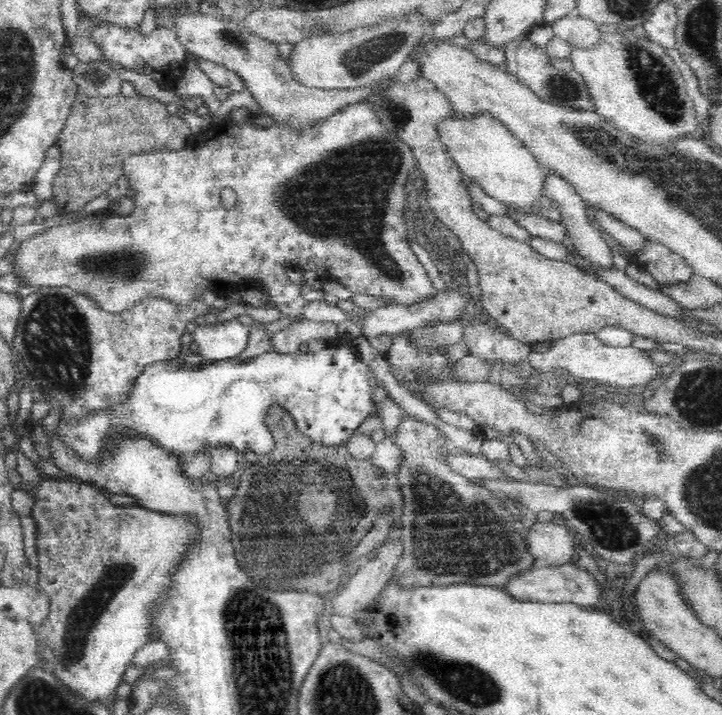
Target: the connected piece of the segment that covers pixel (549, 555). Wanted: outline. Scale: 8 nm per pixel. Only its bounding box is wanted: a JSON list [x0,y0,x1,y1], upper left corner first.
[527,523,579,568]

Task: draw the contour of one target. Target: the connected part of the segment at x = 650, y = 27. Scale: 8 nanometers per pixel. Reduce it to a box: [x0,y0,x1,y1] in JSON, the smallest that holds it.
[640,1,679,48]

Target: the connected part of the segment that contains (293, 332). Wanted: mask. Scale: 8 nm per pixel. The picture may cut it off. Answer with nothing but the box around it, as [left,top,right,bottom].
[272,318,337,354]

